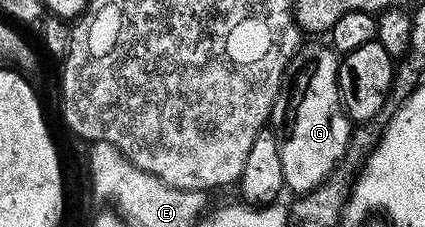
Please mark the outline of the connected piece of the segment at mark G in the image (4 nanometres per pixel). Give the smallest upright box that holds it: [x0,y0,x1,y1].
[279,43,351,196]

